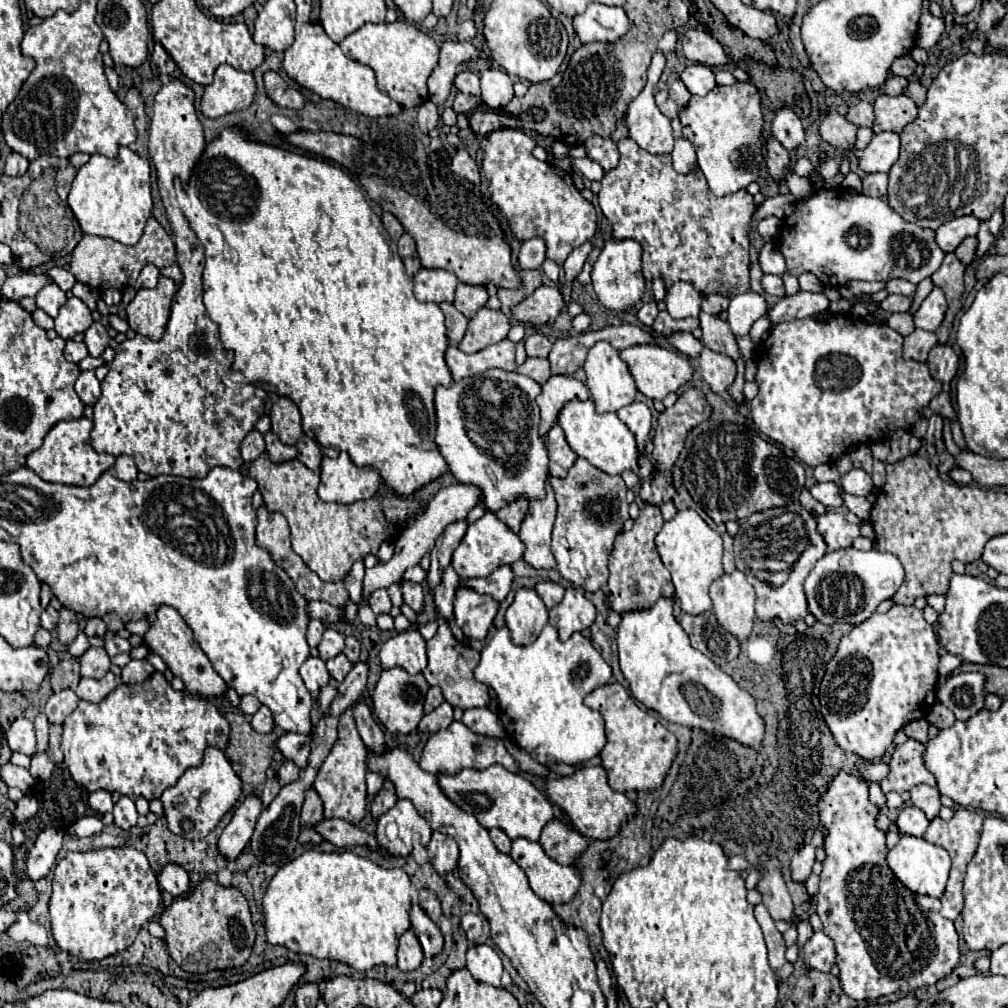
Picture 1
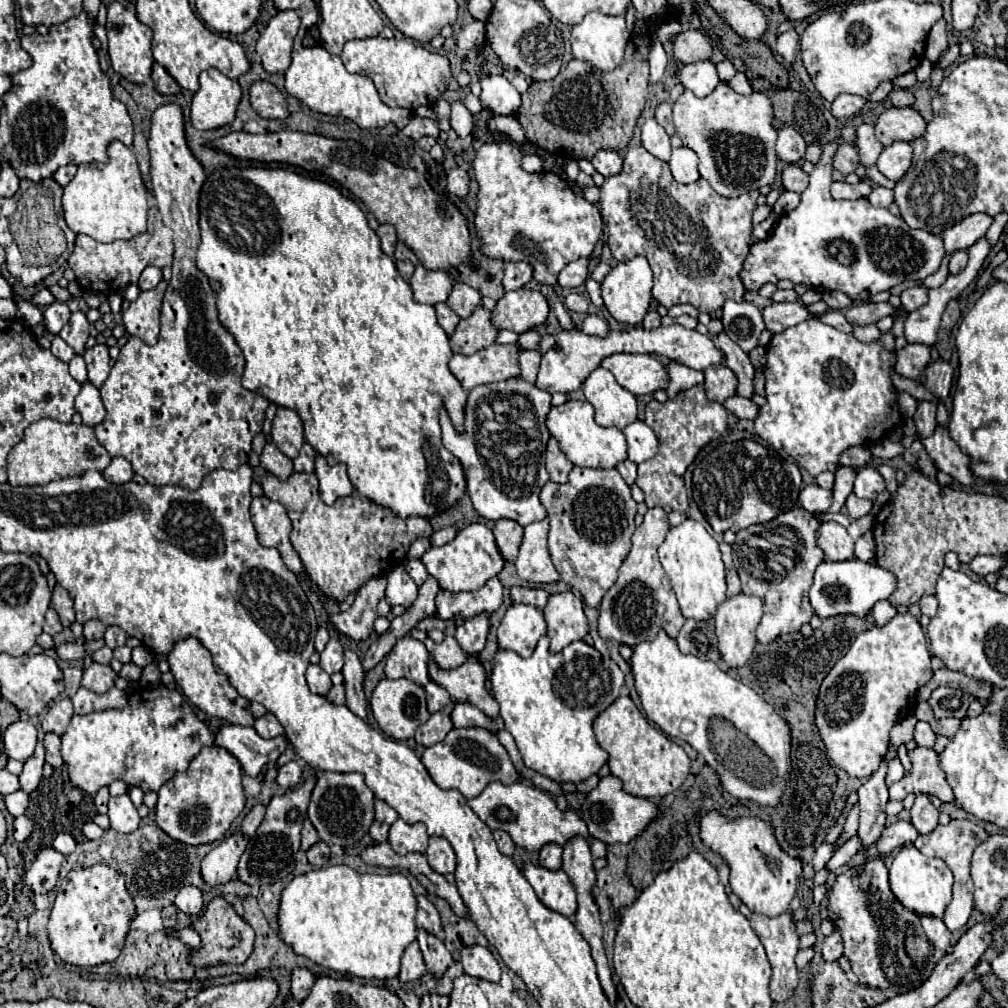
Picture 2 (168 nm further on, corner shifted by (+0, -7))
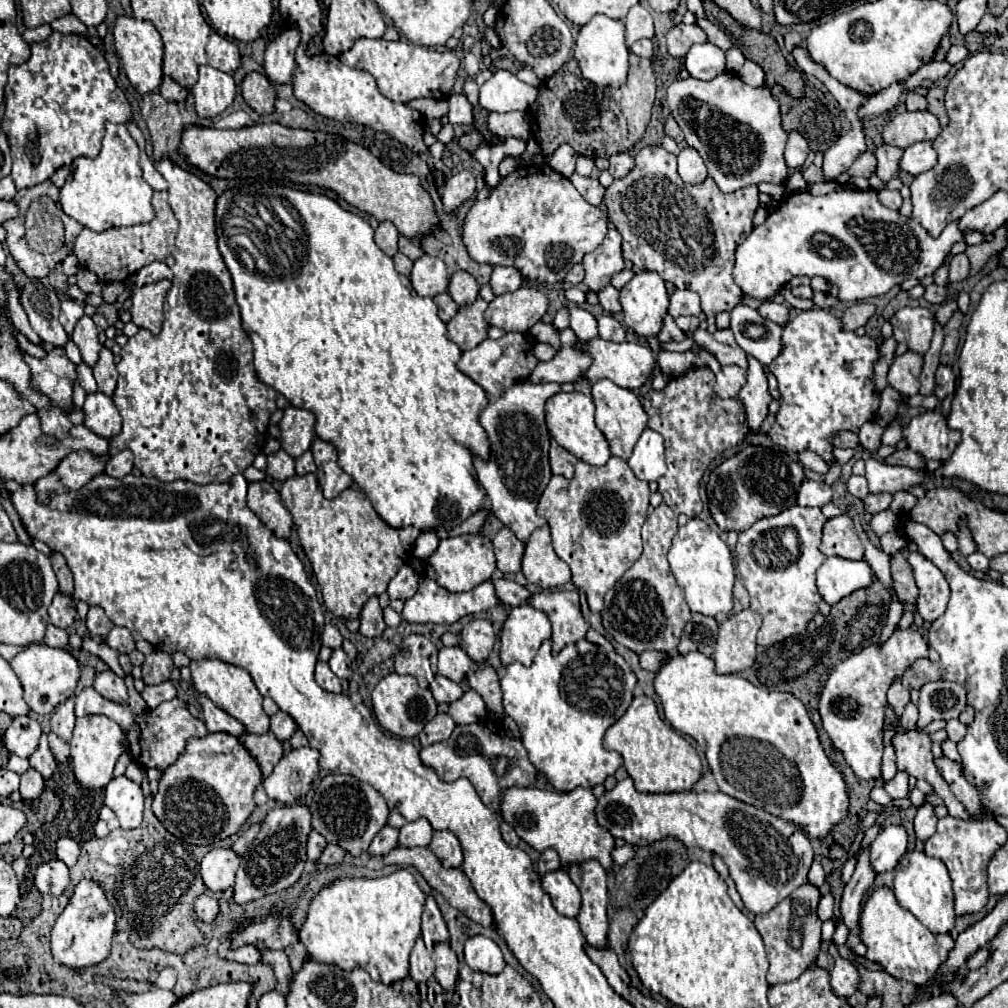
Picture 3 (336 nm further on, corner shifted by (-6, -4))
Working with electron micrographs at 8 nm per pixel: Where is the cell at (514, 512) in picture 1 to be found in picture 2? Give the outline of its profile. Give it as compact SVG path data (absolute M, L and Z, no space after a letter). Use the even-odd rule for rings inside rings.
M499 519L493 527L493 535L505 561L515 561L521 539L523 539L523 527L511 519Z

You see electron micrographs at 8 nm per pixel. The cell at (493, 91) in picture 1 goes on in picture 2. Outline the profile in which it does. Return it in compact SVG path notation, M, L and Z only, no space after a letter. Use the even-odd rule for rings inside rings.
M487 75L481 79L481 105L495 115L515 115L521 95L503 75Z

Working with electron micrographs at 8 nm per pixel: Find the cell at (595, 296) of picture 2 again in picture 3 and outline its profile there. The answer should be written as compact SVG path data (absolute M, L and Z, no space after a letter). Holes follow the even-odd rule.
M607 286L599 292L599 300L601 300L601 306L611 312L611 314L617 314L621 312L621 304L619 304L619 290L613 288L613 286Z

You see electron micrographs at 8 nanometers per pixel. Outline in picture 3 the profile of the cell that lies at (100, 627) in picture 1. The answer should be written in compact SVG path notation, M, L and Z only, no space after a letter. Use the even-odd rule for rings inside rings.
M91 606L85 622L87 622L87 630L91 632L91 636L97 636L97 638L105 638L109 634L109 630L113 628L111 620L107 618L107 614L101 606Z

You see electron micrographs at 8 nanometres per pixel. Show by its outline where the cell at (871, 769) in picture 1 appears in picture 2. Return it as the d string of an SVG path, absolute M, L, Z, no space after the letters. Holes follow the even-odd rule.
M893 759L893 761L889 761L889 767L887 767L887 777L885 777L885 783L887 783L887 787L891 787L891 783L899 781L903 775L905 775L905 771L903 771L903 765L901 765L901 761L899 761L899 759Z

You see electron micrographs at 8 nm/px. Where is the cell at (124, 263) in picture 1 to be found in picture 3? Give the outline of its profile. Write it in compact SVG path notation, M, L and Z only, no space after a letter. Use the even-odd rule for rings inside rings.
M153 192L153 210L155 218L147 224L135 224L135 226L119 226L119 228L109 228L103 232L93 232L83 228L83 232L75 240L73 254L77 256L79 264L91 272L97 274L101 282L115 282L115 280L127 280L127 276L135 274L143 266L155 262L155 260L165 260L167 254L173 252L175 248L175 236L179 222L169 206L169 194L167 192Z

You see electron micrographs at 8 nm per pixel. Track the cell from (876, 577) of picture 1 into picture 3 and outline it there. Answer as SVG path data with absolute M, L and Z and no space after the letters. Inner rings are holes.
M831 556L817 570L817 588L827 604L837 604L841 598L849 596L857 588L869 586L873 580L873 570L865 560L847 560Z

